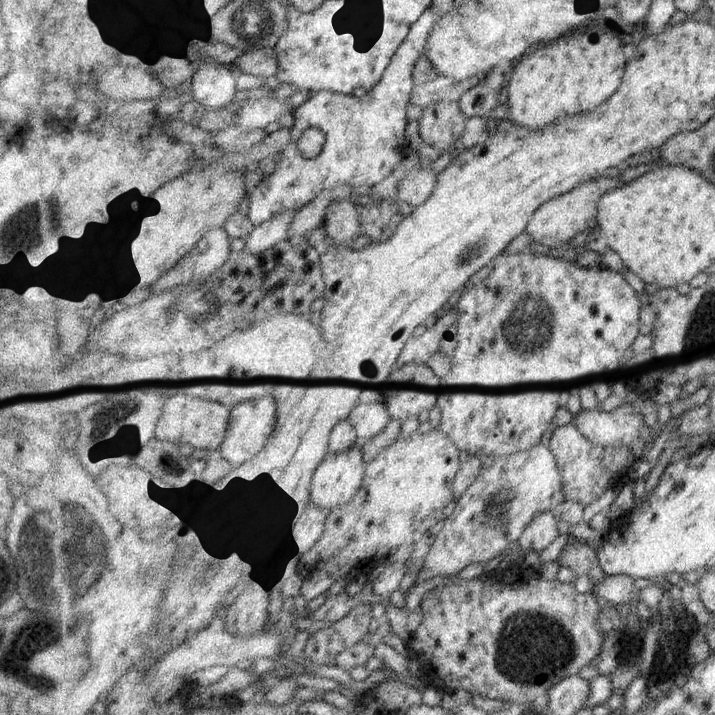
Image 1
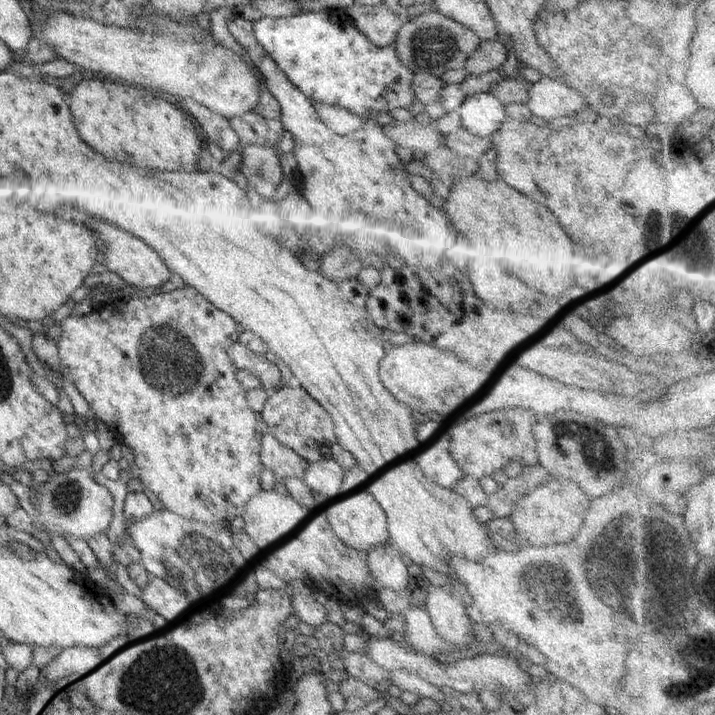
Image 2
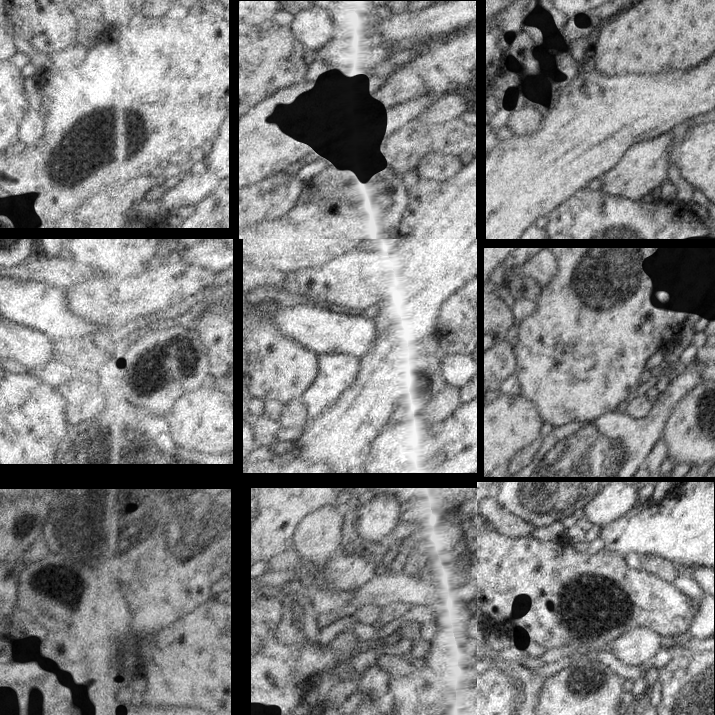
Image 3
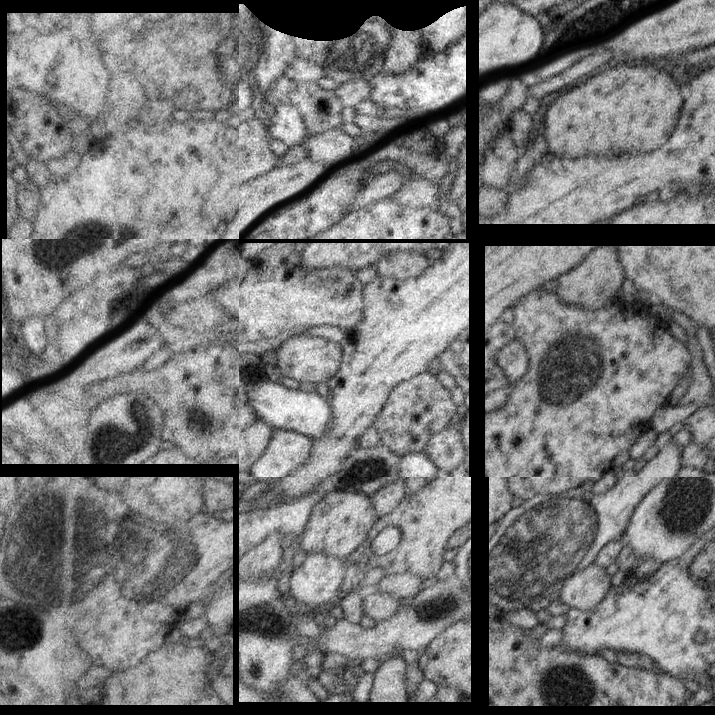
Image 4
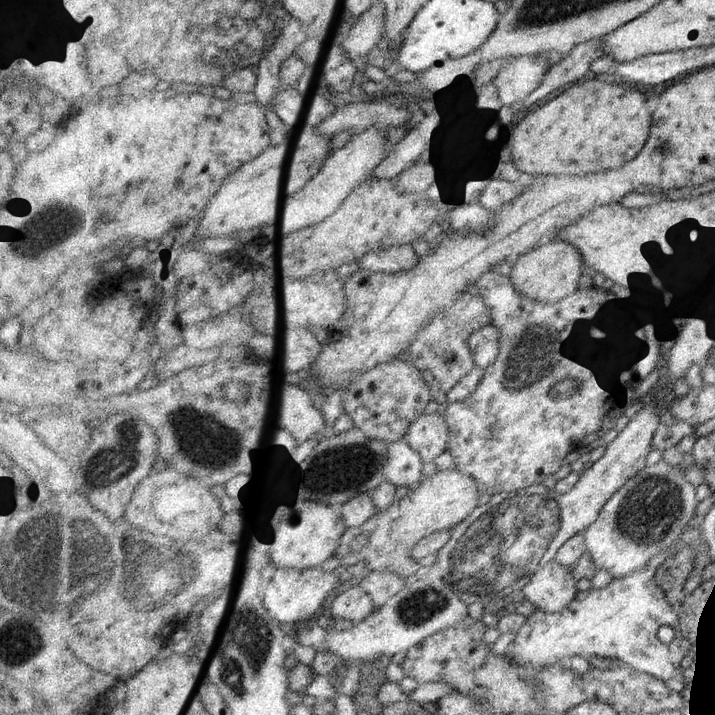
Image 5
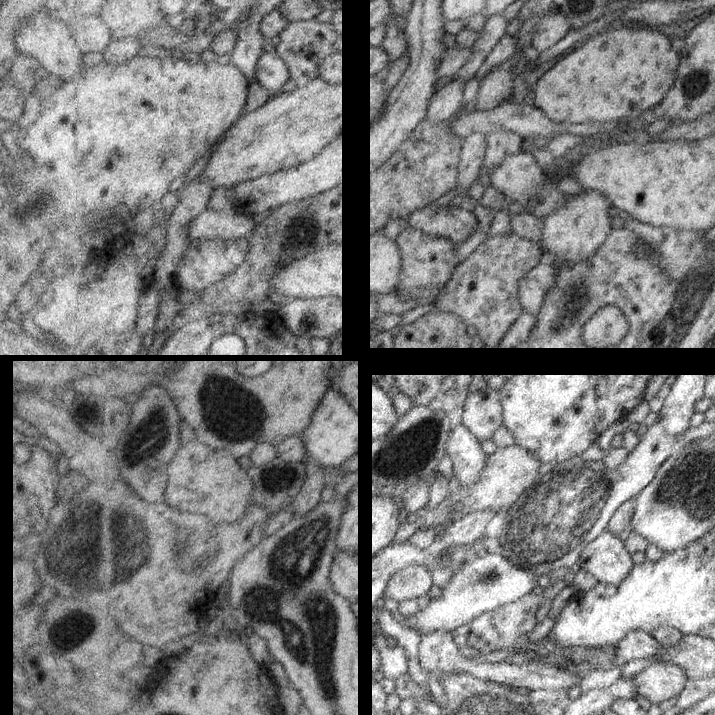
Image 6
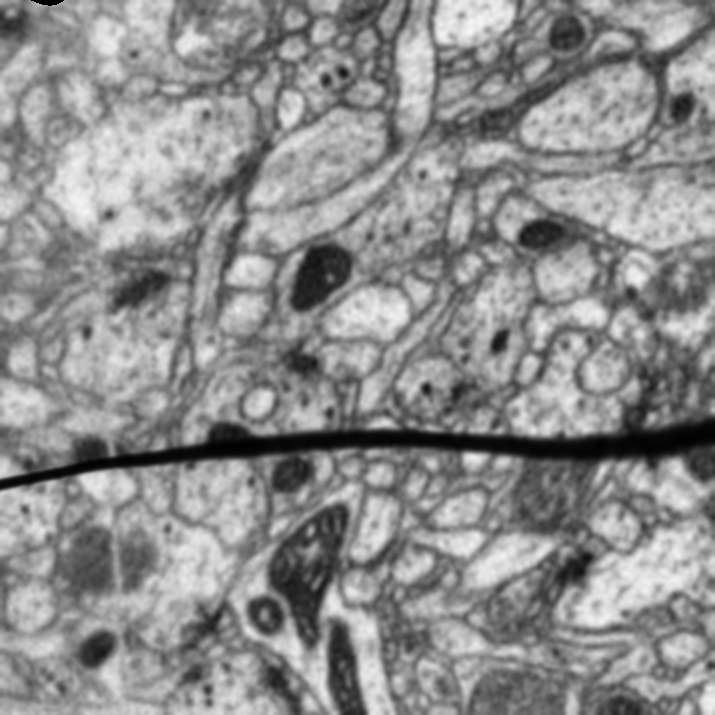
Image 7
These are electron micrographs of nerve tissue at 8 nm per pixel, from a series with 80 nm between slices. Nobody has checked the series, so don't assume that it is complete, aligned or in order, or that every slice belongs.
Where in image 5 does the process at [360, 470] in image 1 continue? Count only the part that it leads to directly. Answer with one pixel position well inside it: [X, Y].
[310, 531]

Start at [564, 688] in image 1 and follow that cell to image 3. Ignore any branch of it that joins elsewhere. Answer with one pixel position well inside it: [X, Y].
[638, 648]

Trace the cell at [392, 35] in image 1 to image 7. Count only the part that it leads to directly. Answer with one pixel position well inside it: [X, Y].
[468, 14]

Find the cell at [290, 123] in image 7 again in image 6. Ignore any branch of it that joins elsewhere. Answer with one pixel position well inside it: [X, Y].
[272, 73]

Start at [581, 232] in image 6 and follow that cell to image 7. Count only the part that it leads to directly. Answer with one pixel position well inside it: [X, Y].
[562, 275]

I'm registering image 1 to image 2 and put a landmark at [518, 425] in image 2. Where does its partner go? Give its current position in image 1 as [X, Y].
[165, 407]

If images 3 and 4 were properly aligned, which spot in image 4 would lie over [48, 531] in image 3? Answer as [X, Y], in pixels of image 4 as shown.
[4, 571]

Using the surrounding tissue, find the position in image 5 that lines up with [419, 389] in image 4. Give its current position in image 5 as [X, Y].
[398, 378]

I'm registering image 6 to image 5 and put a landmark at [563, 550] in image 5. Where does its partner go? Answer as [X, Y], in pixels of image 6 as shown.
[616, 519]

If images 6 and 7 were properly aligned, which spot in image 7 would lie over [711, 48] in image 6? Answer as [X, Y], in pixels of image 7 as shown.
[697, 70]

